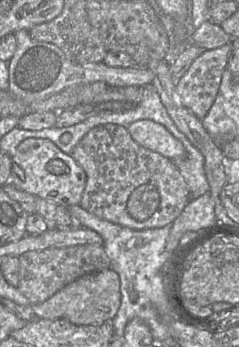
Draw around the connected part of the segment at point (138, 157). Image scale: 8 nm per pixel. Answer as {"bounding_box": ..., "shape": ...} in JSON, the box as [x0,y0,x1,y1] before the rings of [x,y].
{"bounding_box":[71,123,190,230],"shape":[[[108,123],[92,128],[76,144],[71,156],[86,173],[86,185],[79,204],[100,219],[133,230],[161,228],[172,224],[190,200],[187,184],[173,161],[140,146],[124,126]]]}

